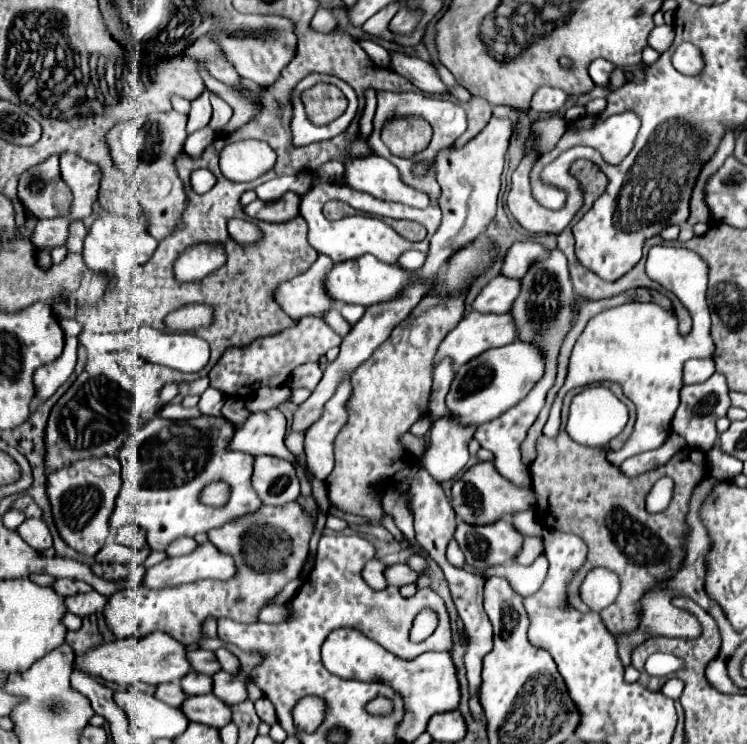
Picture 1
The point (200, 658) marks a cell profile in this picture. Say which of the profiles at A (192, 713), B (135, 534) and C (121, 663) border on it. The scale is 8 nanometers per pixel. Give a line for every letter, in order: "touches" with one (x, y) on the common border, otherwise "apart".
A: apart
B: apart
C: touches (188, 661)

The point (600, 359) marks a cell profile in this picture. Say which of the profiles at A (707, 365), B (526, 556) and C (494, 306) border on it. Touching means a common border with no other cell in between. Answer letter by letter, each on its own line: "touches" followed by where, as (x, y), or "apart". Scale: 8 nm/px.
A: touches (688, 360)
B: apart
C: apart

